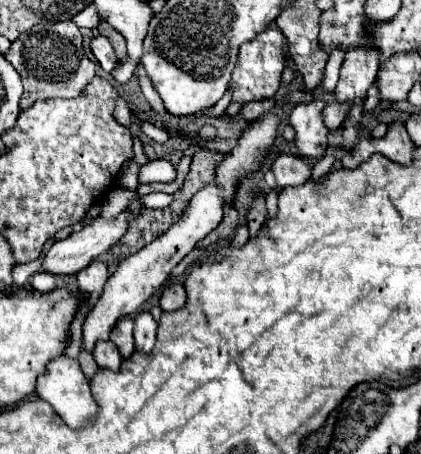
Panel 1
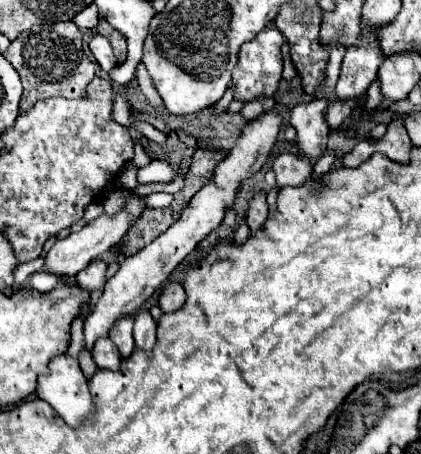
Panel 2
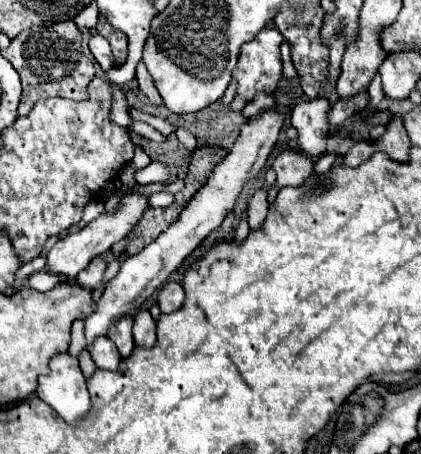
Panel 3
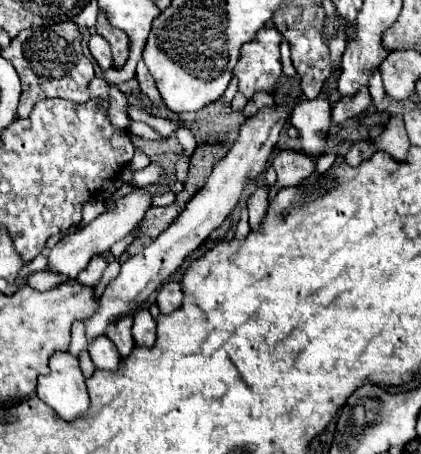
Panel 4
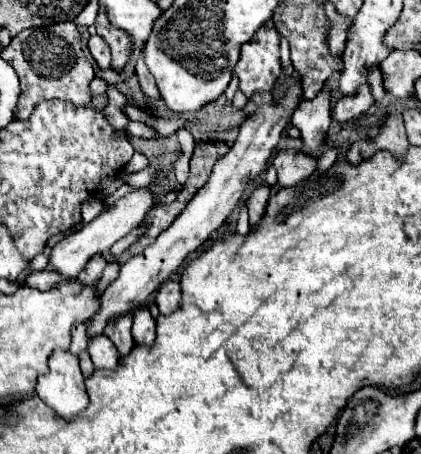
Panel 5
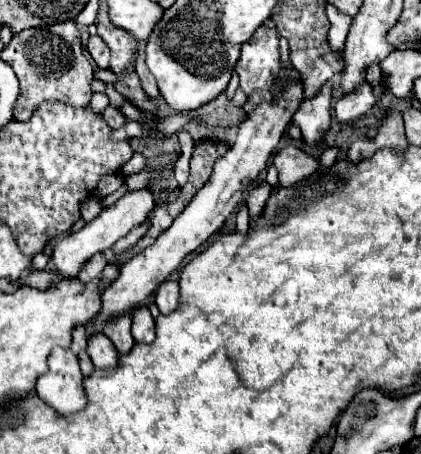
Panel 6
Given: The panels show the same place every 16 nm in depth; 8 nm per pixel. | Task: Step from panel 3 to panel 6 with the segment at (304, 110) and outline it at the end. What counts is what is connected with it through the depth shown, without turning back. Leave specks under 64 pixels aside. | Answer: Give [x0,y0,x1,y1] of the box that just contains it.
[292,84,332,154]

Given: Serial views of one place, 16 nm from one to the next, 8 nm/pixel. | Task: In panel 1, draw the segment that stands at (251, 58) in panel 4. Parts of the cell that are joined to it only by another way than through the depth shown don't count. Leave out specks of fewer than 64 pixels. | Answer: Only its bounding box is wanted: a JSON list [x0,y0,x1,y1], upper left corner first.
[232,28,284,102]

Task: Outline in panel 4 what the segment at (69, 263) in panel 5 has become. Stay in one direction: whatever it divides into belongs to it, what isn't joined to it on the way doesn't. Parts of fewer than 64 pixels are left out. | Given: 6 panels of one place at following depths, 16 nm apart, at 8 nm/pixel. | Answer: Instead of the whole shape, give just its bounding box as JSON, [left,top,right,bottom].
[48,190,152,278]

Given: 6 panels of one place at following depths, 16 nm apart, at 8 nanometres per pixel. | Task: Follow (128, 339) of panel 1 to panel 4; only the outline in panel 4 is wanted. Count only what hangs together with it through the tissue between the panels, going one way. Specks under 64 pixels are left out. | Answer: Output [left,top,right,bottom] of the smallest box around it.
[106,316,134,356]

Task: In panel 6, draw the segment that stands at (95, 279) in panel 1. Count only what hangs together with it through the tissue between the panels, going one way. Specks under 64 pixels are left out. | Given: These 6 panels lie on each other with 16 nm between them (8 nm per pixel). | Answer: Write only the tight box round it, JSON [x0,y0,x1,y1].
[78,254,108,284]

